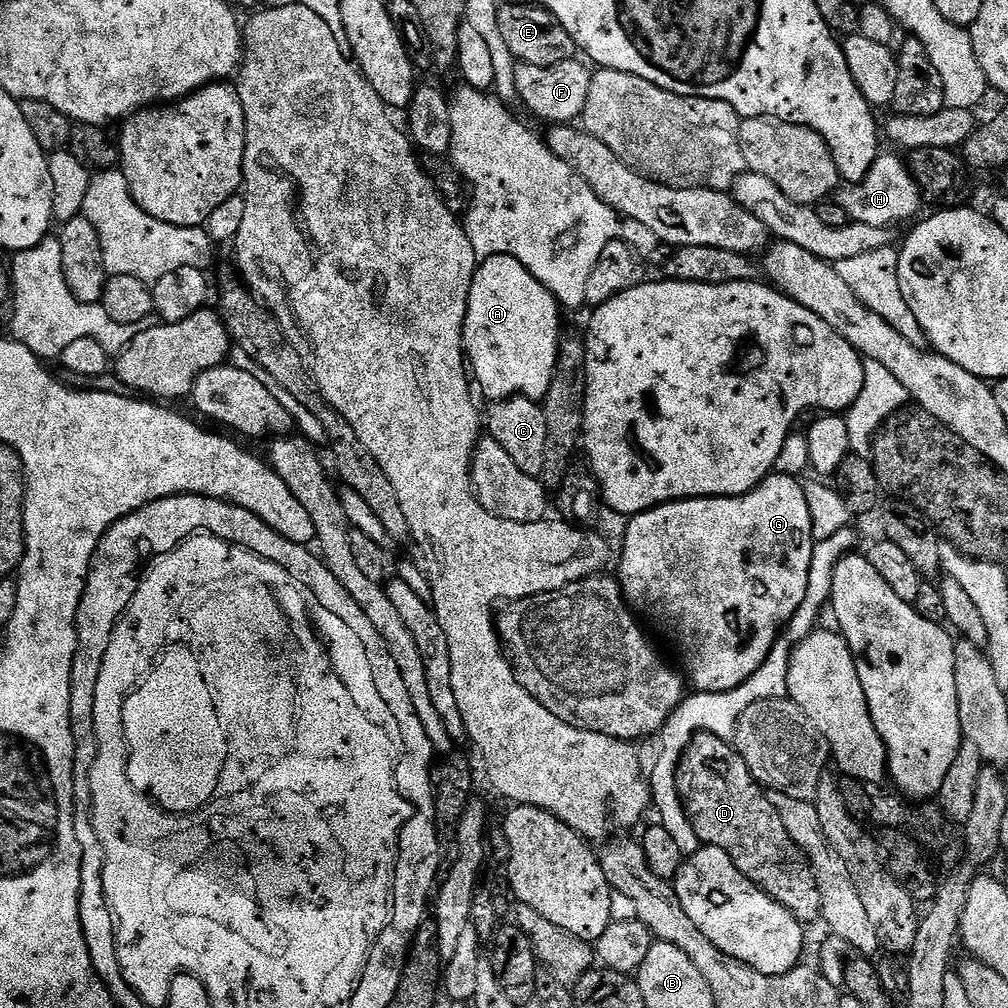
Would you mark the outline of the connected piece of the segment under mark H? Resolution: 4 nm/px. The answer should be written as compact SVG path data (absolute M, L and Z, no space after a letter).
M881 154L877 156L870 174L862 178L862 182L847 185L839 193L838 203L842 206L842 210L846 210L849 221L892 228L903 220L910 219L919 208L922 208L922 197L907 163L901 157L899 160L896 156Z

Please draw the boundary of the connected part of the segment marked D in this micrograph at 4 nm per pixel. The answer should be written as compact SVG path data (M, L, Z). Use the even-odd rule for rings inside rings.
M709 732L696 733L684 749L680 764L676 767L676 789L701 845L726 850L726 854L730 854L734 866L738 866L741 874L750 878L750 882L757 884L770 898L786 906L786 910L790 910L796 920L809 922L808 920L815 921L819 917L818 886L814 882L814 874L810 870L806 854L802 854L802 850L794 846L794 838L786 834L786 826L782 826L778 810L774 810L768 800L768 792L752 777L746 762L736 753L735 747L729 741Z

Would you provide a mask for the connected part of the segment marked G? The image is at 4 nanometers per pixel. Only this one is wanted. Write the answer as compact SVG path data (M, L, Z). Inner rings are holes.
M770 474L753 492L747 492L745 496L674 500L671 504L651 508L649 512L640 512L637 516L631 517L627 524L628 529L624 532L624 549L620 552L618 579L620 587L624 589L624 599L627 600L629 608L633 613L643 617L645 621L648 619L650 623L657 624L680 647L680 652L684 655L683 675L687 677L695 691L725 692L742 686L742 682L746 682L746 678L750 678L750 674L754 674L754 670L758 670L758 666L762 666L762 662L766 662L770 650L780 639L782 629L787 625L788 619L798 610L798 606L802 606L802 598L806 598L814 541L810 522L810 506L806 506L804 484L794 476Z

